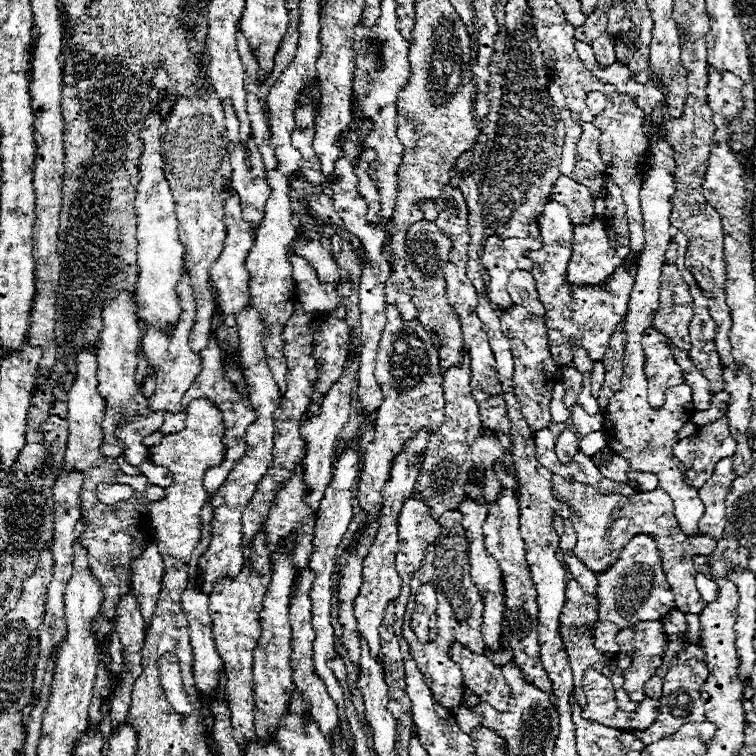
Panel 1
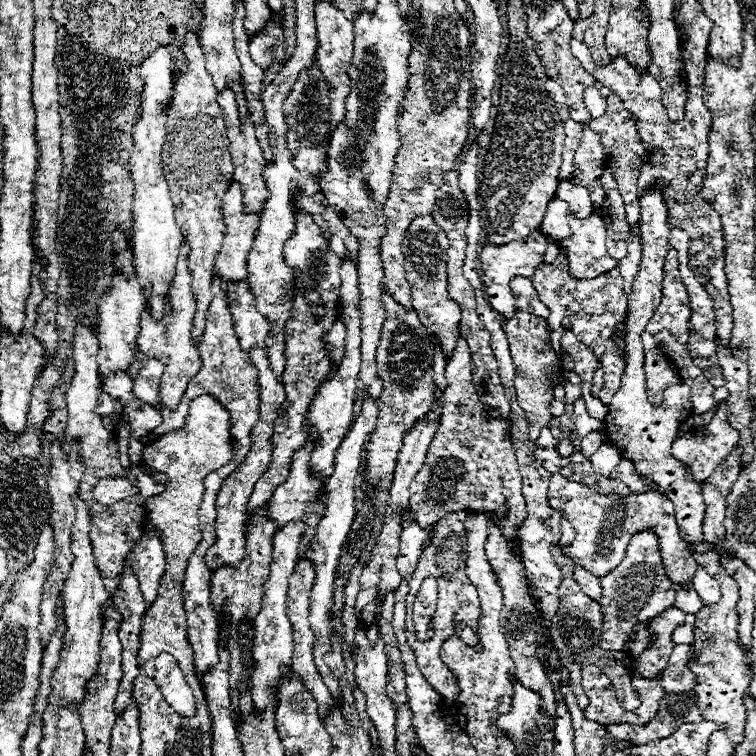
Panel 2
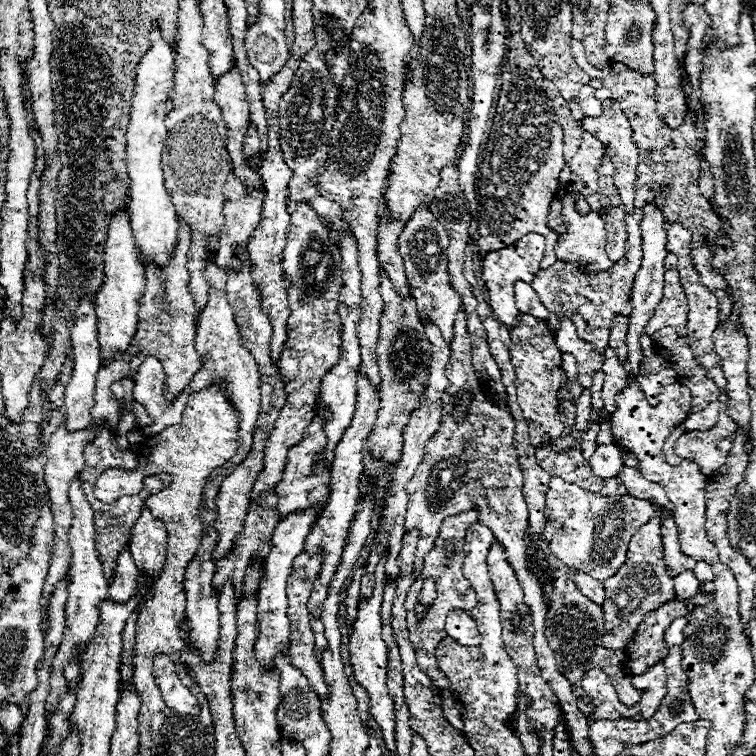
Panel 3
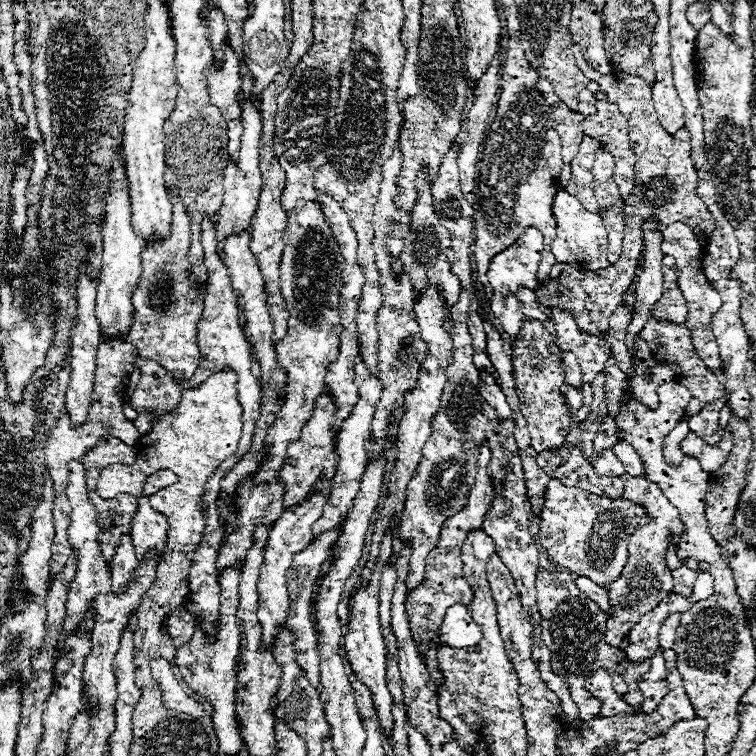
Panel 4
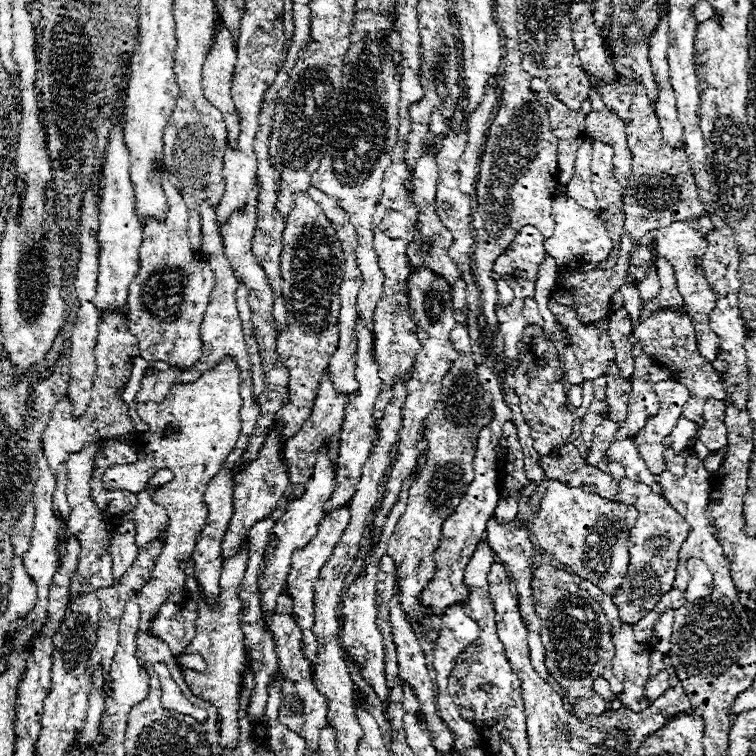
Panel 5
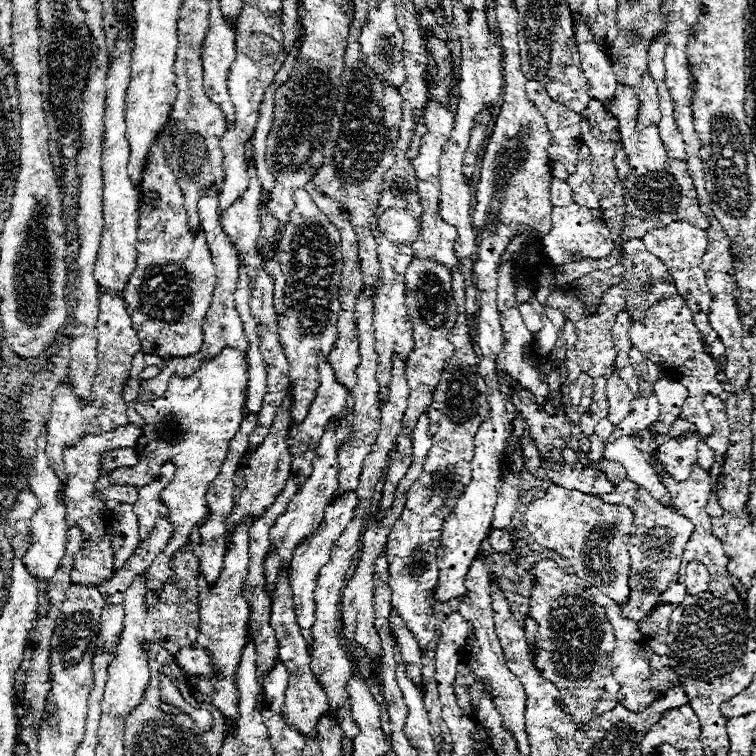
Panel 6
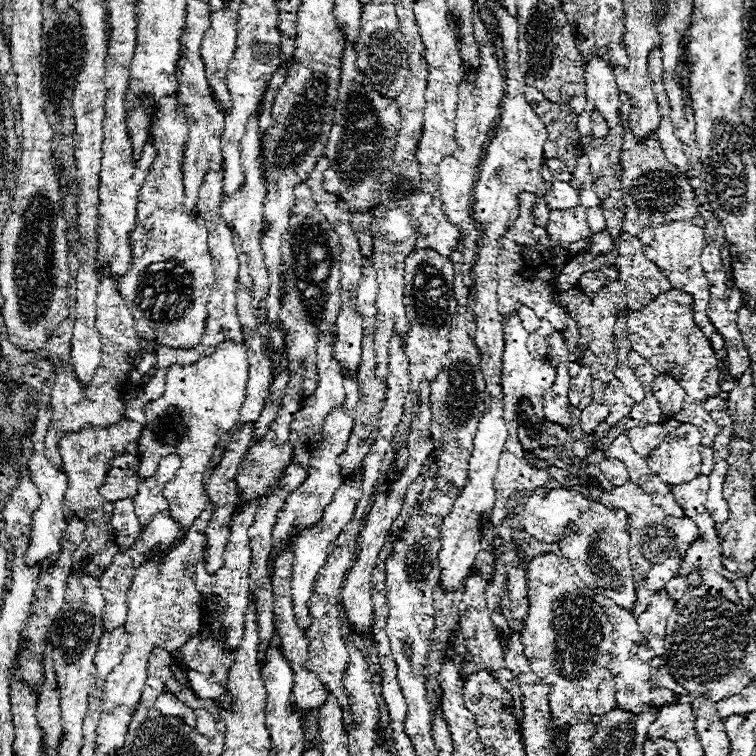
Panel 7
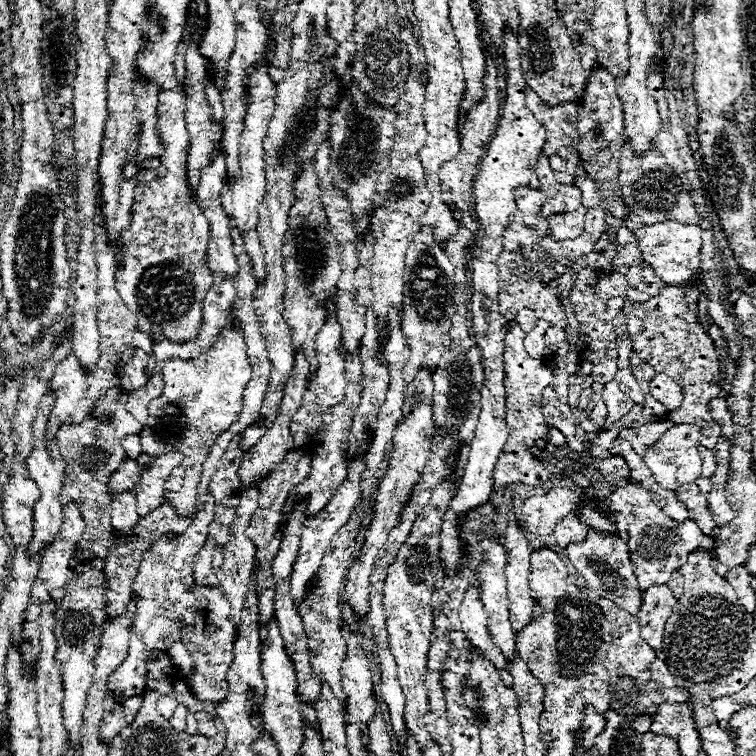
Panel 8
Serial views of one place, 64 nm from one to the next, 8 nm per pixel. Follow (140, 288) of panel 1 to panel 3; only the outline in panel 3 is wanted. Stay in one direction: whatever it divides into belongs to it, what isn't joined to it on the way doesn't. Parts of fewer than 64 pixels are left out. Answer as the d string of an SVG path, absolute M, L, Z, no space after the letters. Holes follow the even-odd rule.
M154 22L150 28L152 48L142 56L140 64L136 66L136 82L130 106L130 122L126 130L126 166L130 176L130 226L134 232L136 246L142 250L142 262L152 258L158 264L166 264L170 260L170 250L176 244L176 210L170 202L170 194L164 186L162 174L162 150L166 142L166 126L164 118L172 108L172 92L174 92L174 48L162 40L160 28Z

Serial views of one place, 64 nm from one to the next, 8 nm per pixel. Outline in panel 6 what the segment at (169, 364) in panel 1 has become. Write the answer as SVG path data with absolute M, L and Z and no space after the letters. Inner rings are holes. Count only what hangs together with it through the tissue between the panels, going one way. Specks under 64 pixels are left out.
M166 122L156 138L156 144L152 144L150 164L142 182L142 192L160 198L160 206L140 206L140 228L136 244L138 268L128 278L122 298L130 312L132 328L140 338L144 354L190 356L196 354L202 346L202 322L210 306L216 276L202 228L196 234L190 234L186 226L182 192L176 186L176 176L164 156L164 152L172 152L172 146L172 126Z

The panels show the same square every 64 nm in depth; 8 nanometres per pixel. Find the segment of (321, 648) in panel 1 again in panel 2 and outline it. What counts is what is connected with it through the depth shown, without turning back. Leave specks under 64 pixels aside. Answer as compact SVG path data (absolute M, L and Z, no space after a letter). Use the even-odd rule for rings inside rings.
M364 396L362 400L362 412L360 416L354 420L354 424L350 426L348 434L344 436L340 448L336 450L336 462L334 462L334 472L326 482L324 488L324 516L320 518L318 526L316 526L316 534L312 536L312 540L308 542L306 548L306 556L316 564L316 582L314 588L310 592L310 626L314 632L314 662L318 672L322 674L322 680L326 682L326 686L330 688L334 698L340 698L340 688L334 680L334 676L330 674L328 666L324 664L324 654L330 652L330 624L328 624L328 612L330 612L330 604L332 604L332 590L334 590L334 580L336 580L336 568L338 568L338 558L342 554L342 546L348 540L350 534L350 526L352 520L356 516L356 478L360 474L360 466L362 466L362 450L364 444L368 440L368 434L374 432L376 428L376 420L378 420L378 402L372 400L370 396Z

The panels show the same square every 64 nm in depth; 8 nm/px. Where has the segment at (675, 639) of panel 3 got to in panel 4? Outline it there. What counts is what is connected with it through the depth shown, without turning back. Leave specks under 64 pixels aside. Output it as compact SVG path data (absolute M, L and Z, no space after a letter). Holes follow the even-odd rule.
M672 614L664 620L660 626L660 650L668 650L674 646L676 640L676 626L678 626L678 614Z

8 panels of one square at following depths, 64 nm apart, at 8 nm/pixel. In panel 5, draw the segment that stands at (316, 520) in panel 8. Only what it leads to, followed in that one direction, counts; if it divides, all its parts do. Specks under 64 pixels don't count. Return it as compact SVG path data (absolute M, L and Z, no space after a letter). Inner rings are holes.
M350 502L344 508L338 508L336 512L328 512L322 520L322 524L318 526L318 534L304 546L300 548L300 552L292 554L292 566L286 578L288 584L288 594L292 596L294 602L294 610L292 616L296 620L296 624L302 630L302 644L304 644L304 656L314 664L316 662L316 636L312 634L312 626L314 626L314 582L318 580L320 568L330 560L332 550L336 546L336 542L340 540L340 536L344 534L344 528L348 526L348 518L350 518Z

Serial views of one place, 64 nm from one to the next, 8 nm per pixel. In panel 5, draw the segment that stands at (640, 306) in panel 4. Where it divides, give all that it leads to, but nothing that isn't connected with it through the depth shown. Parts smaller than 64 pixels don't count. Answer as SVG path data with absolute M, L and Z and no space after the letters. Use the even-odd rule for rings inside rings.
M652 266L648 276L638 284L638 290L640 290L640 298L642 298L642 304L646 304L648 300L656 298L658 292L660 292L660 282L658 282L658 276L656 276L656 268Z

